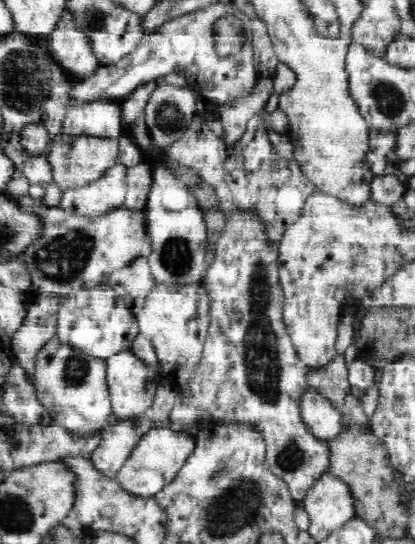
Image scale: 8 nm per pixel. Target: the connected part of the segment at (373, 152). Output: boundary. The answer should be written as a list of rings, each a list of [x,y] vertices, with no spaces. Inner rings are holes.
[[[369,130],[368,149],[364,158],[366,167],[374,174],[393,174],[399,166],[394,154],[395,136],[391,132]]]

